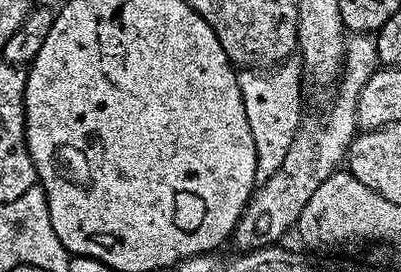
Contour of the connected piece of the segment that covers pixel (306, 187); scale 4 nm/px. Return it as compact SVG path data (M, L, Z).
M368 33L349 34L344 44L344 70L335 88L336 100L332 108L317 124L303 124L286 152L286 161L275 170L273 176L257 186L234 232L237 252L277 246L281 242L280 238L297 226L299 214L314 191L345 162L348 148L358 134L356 102L366 81L370 81L377 69L375 38Z

